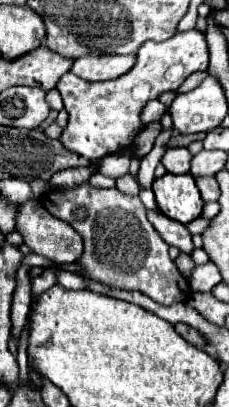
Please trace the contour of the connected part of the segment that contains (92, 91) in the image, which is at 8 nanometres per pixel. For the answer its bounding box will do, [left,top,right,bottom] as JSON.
[55,29,209,161]

